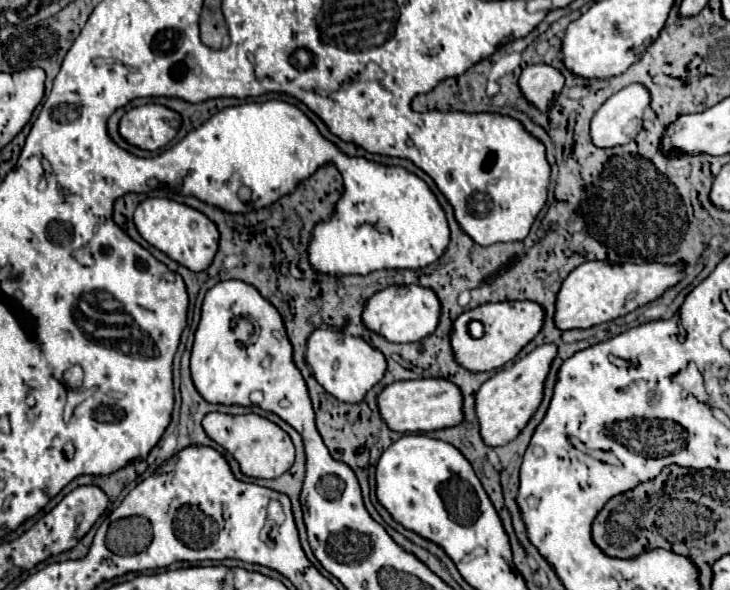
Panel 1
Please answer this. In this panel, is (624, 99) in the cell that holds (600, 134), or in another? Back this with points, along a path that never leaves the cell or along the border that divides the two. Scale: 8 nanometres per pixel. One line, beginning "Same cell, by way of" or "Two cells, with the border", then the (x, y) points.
Same cell, by way of (610, 116)

